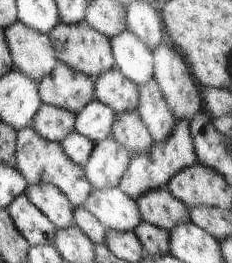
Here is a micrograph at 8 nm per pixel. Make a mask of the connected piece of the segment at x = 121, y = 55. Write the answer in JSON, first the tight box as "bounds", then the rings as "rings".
{"bounds":[109,28,153,88],"rings":[[[127,28],[109,39],[115,66],[138,88],[153,78],[152,51]]]}

